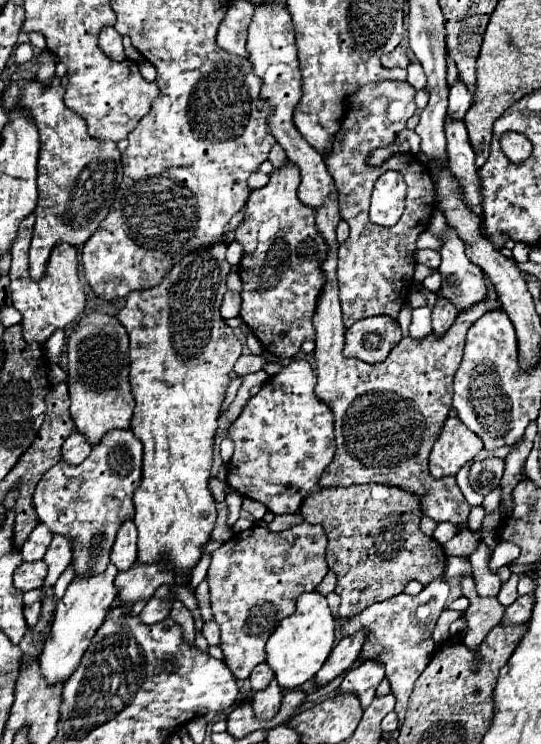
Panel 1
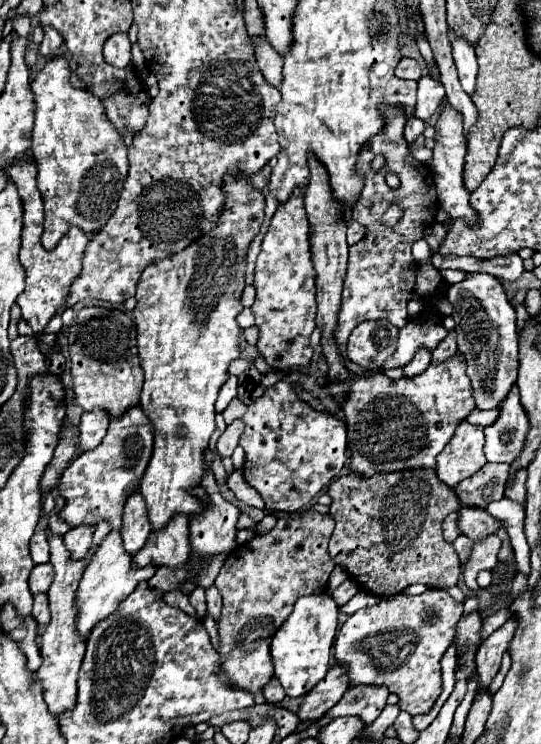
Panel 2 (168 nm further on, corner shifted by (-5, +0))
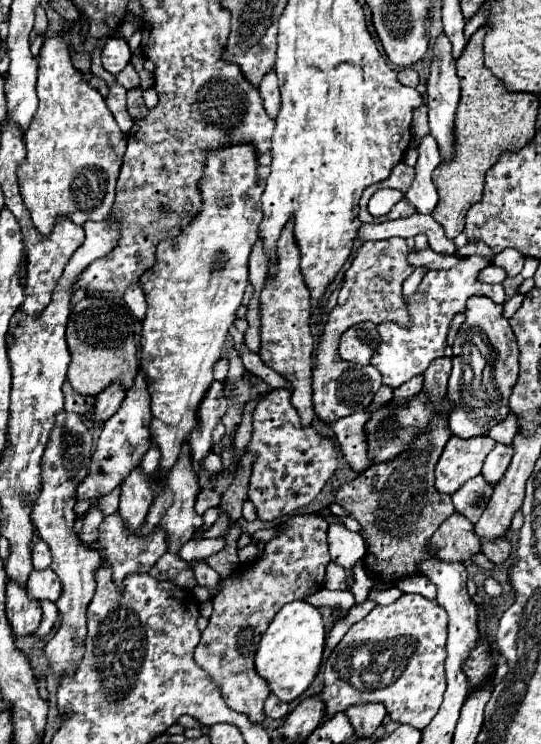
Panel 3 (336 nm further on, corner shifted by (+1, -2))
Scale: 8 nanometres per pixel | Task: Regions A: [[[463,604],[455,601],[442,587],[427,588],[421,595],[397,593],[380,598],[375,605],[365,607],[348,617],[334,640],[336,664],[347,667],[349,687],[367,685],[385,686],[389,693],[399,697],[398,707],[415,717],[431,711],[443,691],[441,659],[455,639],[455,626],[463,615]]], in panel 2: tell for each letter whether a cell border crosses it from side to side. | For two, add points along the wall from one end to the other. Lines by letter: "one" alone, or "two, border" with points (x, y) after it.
A: one

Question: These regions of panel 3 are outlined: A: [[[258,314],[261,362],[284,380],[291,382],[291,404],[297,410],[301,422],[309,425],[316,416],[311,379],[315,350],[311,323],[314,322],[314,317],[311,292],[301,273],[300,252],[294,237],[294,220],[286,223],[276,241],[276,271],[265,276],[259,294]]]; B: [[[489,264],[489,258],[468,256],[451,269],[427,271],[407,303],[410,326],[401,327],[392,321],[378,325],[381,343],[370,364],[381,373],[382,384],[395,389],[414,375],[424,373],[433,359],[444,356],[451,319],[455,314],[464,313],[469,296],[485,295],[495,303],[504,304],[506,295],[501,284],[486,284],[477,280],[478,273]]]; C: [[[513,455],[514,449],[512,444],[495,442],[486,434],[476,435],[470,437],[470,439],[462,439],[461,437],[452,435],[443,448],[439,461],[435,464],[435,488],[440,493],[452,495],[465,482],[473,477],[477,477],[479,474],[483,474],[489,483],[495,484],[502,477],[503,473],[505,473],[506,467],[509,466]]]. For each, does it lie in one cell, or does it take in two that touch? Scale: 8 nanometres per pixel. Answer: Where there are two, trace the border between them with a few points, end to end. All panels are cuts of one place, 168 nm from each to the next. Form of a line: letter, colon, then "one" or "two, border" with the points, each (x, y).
A: one
B: one
C: two, border (496, 442), (484, 457), (481, 468), (482, 473)

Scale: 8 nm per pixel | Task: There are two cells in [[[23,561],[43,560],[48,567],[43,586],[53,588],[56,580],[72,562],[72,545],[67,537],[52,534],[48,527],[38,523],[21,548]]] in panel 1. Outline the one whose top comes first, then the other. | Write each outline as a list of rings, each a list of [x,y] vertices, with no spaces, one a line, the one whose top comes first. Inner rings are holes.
[[[38,523],[32,532],[30,532],[26,541],[24,541],[21,548],[23,561],[32,562],[43,560],[46,550],[50,542],[52,542],[53,534],[48,530],[48,527],[42,523]]]
[[[53,534],[52,542],[46,550],[43,561],[48,567],[43,586],[53,588],[56,580],[72,562],[72,545],[67,537]]]

